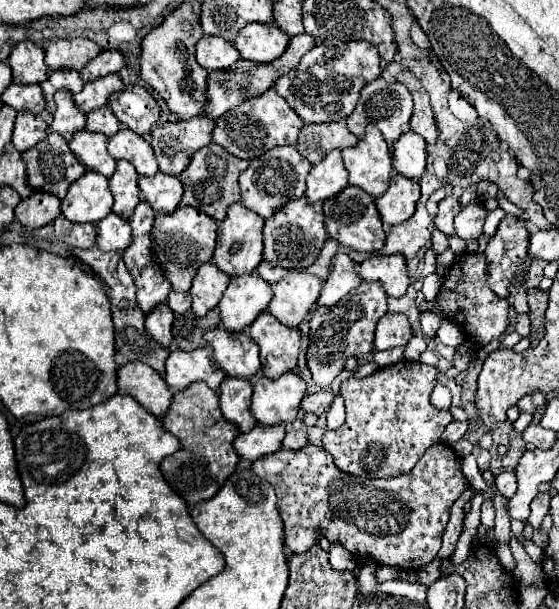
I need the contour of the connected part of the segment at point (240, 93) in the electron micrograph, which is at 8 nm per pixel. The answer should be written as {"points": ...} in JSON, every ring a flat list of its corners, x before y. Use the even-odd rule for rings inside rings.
{"points":[[303,32,303,34,297,34,297,36,291,38,287,50,285,50,283,56,277,58,275,62,257,64,257,62,249,62,249,60,239,58,239,60,237,60,231,68,227,68,227,70,213,70,213,72,209,74,209,80,207,80,207,98,209,98,209,102,207,102,205,114,211,116,211,118,219,118,219,116,223,116,227,110,235,108,237,104,241,104,241,102,245,102,245,100,249,100,249,98,261,96,263,92,267,92,267,90,275,84,275,80,277,80,279,76,283,76,283,74,287,74,289,70,293,70,293,68,299,64,301,56,303,56,305,52,309,52,311,48,315,48,315,38,313,38,311,34,305,34,305,32]]}

